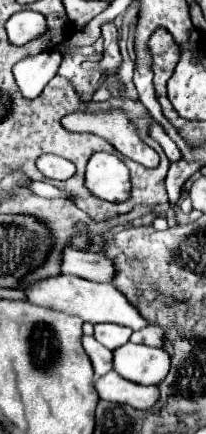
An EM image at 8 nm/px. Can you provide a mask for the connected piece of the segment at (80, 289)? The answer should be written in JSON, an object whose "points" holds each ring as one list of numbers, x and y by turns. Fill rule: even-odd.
{"points":[[56,275,56,277,48,277,48,279,38,279,30,285,26,285,24,293,26,293,26,299,34,305,62,311,68,315,78,315,92,325,116,323,116,325,126,325,134,331,148,325,148,321,142,319,142,315,134,307,130,307,130,303,126,303,126,297,122,293,118,293,118,289,114,289,110,283,94,283,94,281,86,281,82,277,74,277,74,275]]}

